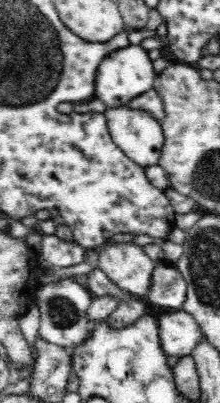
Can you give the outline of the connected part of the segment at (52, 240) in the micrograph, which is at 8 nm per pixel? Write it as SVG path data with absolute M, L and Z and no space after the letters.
M54 234L42 235L42 237L39 264L61 268L88 260L87 249L77 243L65 241Z

